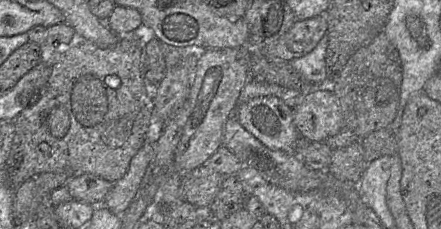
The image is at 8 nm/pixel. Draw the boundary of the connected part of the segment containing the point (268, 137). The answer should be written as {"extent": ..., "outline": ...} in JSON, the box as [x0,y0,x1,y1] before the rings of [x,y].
{"extent":[235,97,300,152],"outline":[[[279,97],[254,98],[239,105],[235,116],[248,132],[272,150],[292,152],[294,142],[300,136],[293,122],[293,109],[290,109]]]}

